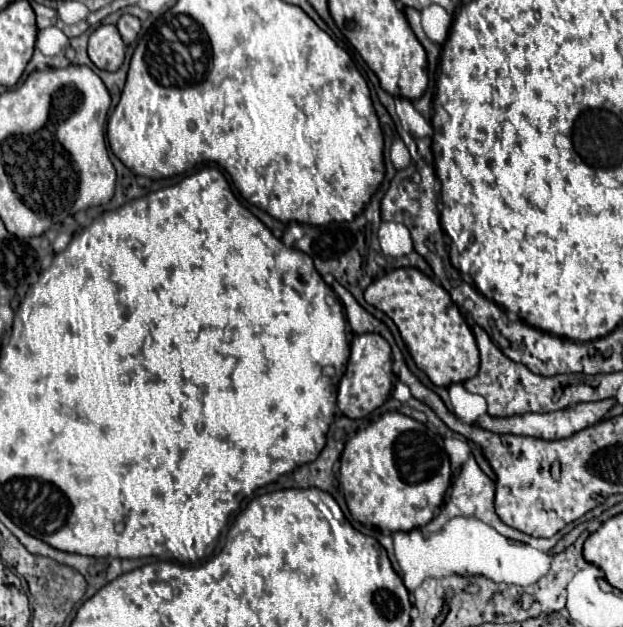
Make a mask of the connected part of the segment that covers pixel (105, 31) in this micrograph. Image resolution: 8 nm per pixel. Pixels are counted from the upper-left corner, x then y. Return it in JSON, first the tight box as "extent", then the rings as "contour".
{"extent":[89,24,125,72],"contour":[[[101,24],[89,36],[89,58],[99,70],[115,72],[125,58],[125,44],[115,24]]]}

